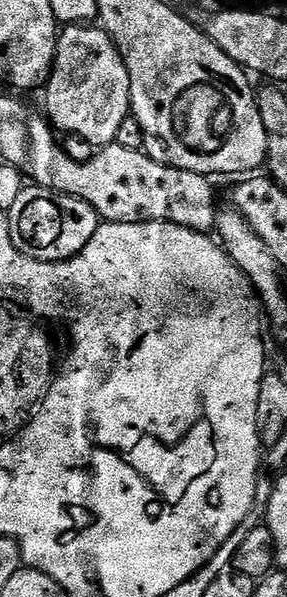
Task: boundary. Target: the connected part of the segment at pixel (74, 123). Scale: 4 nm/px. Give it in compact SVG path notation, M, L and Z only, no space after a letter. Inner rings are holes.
M92 23L69 25L59 34L46 92L47 120L61 134L88 137L89 143L96 145L92 147L113 144L116 129L122 127L122 119L130 113L130 75L126 63L107 31Z

